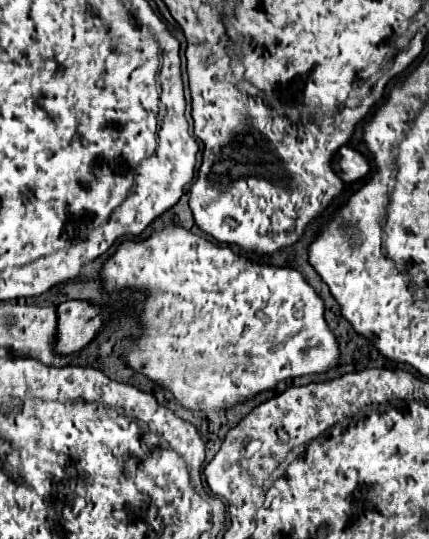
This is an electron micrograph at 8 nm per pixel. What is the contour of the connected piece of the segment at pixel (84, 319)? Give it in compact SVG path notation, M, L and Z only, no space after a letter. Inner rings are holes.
M64 301L56 311L54 351L58 355L70 355L86 347L108 319L106 307L94 307L86 301Z

